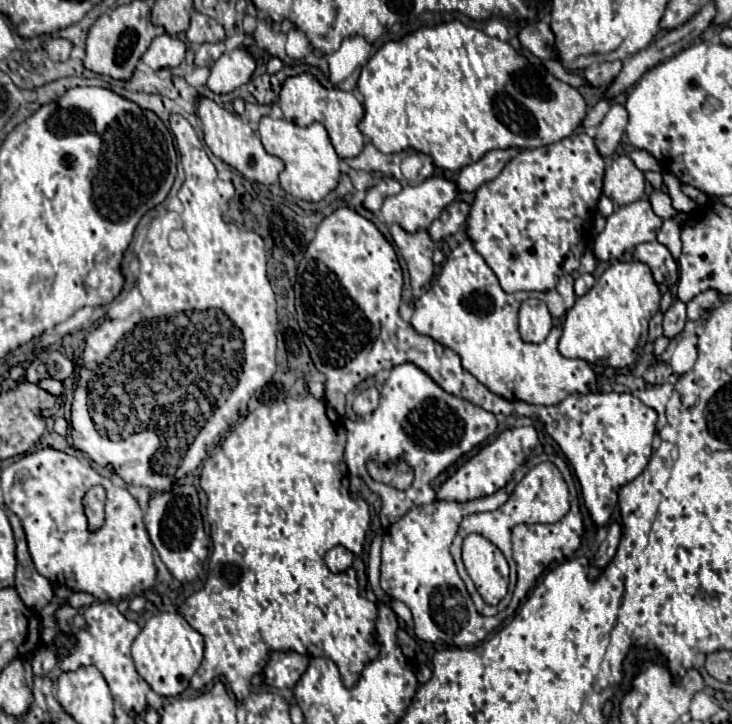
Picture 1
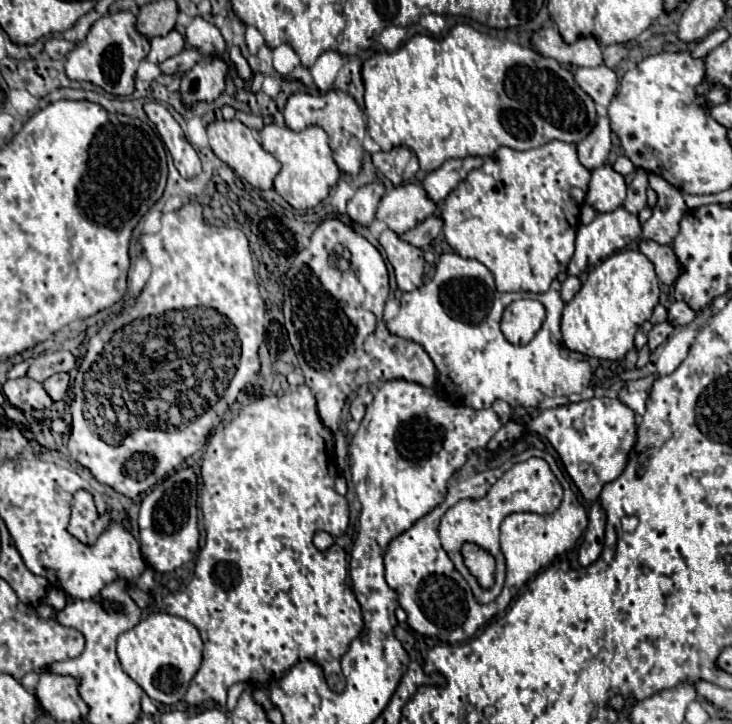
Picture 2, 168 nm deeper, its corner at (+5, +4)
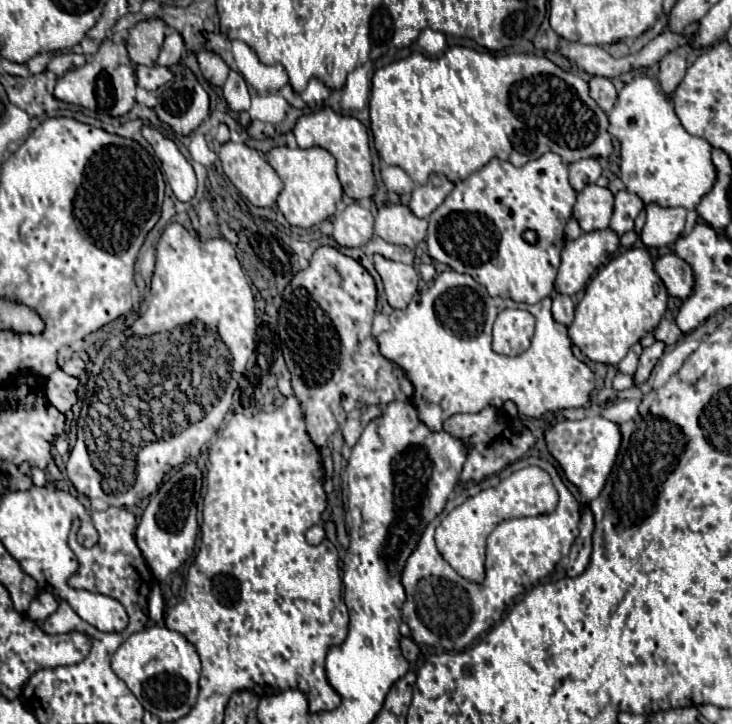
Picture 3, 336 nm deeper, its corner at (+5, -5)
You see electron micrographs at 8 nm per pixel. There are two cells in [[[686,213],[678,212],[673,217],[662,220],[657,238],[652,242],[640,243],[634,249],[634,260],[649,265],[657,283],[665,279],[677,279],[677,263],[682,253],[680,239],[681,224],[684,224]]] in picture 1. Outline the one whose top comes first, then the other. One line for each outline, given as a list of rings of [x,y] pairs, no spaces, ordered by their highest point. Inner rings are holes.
[[[678,212],[673,217],[662,220],[661,229],[657,232],[656,241],[665,245],[672,257],[679,260],[682,253],[682,241],[680,239],[681,224],[684,224],[686,213]]]
[[[658,241],[640,243],[634,249],[634,260],[649,265],[652,275],[657,283],[665,279],[677,279],[677,263],[669,249]]]

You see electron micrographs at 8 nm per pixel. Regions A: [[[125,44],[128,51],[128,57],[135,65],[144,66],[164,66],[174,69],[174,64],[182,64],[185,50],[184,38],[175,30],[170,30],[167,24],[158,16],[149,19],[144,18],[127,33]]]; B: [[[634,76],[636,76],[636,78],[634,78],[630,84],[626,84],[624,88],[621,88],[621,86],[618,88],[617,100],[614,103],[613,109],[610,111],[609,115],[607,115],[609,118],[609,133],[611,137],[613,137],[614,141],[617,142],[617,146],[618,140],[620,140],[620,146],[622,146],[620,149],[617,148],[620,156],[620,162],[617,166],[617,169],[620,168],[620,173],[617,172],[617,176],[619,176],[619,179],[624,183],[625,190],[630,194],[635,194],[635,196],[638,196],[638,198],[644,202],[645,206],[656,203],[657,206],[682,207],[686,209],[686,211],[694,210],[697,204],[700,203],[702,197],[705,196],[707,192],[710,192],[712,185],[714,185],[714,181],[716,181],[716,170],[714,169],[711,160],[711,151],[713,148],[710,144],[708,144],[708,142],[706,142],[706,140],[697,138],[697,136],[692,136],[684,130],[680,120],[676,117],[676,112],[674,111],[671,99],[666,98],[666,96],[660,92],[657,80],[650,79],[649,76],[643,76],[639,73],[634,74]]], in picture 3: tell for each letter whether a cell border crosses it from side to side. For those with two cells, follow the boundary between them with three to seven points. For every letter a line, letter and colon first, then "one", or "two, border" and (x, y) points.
A: two, border (168, 30), (159, 47), (156, 64)
B: one

